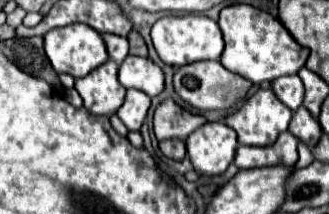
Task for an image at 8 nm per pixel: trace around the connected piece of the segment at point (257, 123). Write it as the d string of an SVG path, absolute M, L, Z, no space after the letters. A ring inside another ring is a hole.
M260 88L244 106L226 118L226 124L236 130L238 142L244 146L270 146L288 130L292 110L282 106L270 88Z

